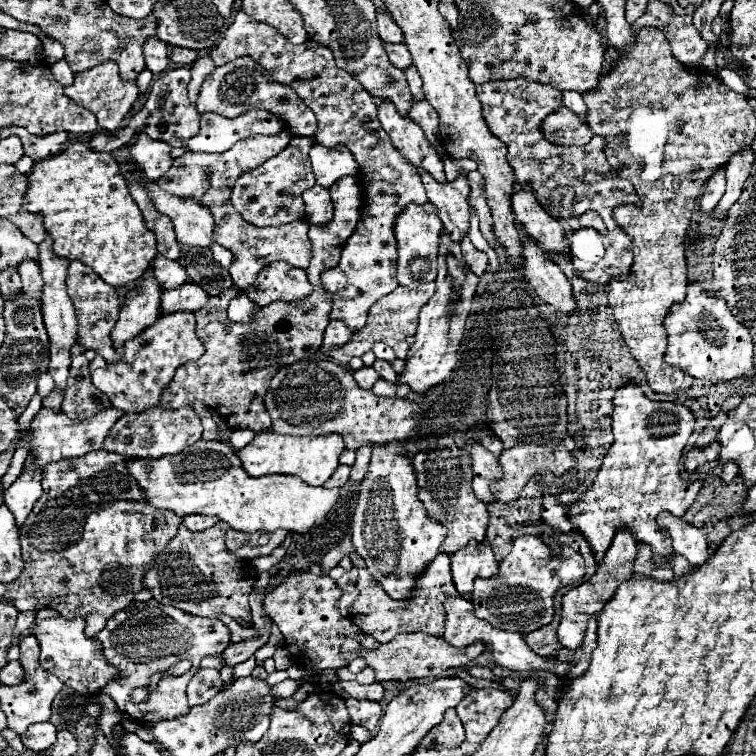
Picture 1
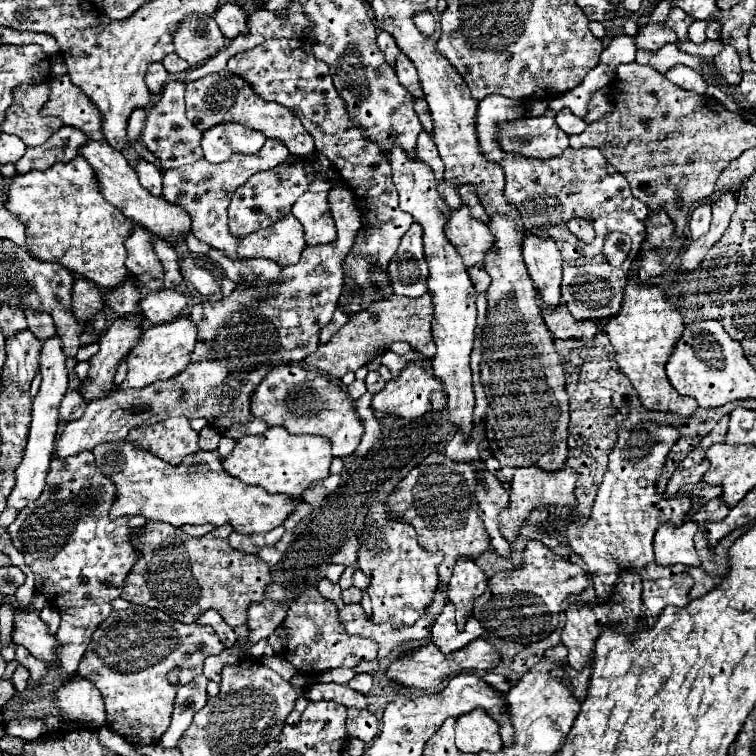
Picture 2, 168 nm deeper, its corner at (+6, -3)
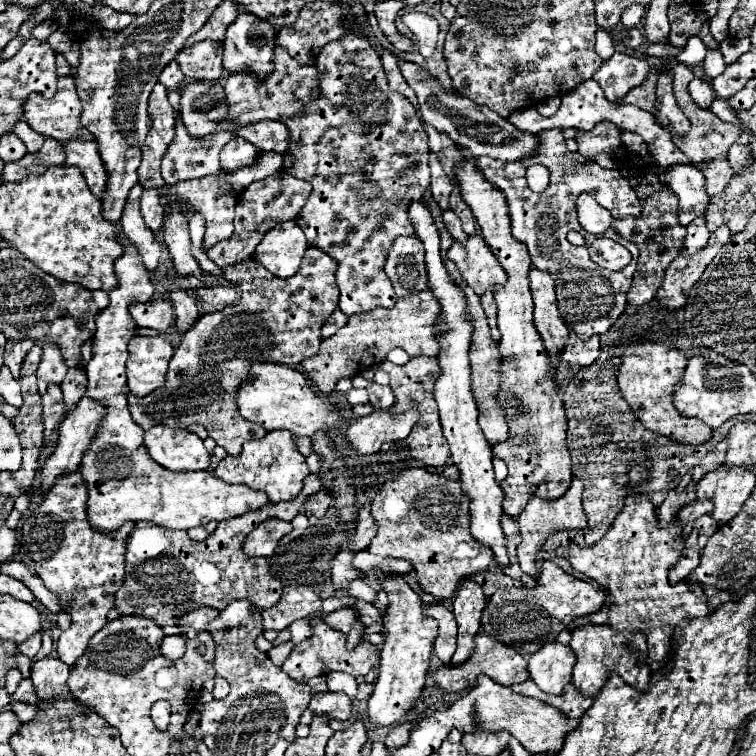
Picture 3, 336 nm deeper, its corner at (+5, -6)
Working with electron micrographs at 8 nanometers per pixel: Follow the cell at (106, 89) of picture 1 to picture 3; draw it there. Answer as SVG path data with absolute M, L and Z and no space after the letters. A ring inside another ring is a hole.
M70 75L66 77L58 77L58 91L54 93L52 99L44 99L44 95L36 95L32 93L28 97L28 101L24 103L24 119L26 123L38 131L44 137L54 137L58 141L74 141L74 139L94 139L94 135L80 125L80 111L82 111L82 103L80 97L76 93L74 87L74 79Z

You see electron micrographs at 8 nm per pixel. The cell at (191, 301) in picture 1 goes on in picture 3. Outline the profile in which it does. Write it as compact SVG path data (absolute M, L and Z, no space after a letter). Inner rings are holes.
M152 299L146 303L130 303L130 315L138 327L166 331L174 325L174 307L168 299Z

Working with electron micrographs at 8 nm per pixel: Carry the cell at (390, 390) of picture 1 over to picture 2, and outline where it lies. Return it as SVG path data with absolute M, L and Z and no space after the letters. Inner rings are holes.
M367 392L359 400L355 400L355 412L359 414L361 420L369 420L369 416L373 416L373 412L371 412L371 398L373 396Z

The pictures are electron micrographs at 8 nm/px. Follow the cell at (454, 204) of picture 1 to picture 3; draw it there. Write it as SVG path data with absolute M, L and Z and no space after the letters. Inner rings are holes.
M472 235L464 243L456 243L454 239L446 257L456 263L468 287L478 295L482 295L494 283L502 285L506 281L506 271L500 267L494 251L480 235Z

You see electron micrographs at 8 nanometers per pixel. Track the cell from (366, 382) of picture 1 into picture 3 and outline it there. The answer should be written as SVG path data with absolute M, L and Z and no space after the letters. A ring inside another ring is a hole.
M350 389L346 391L346 399L350 405L358 405L358 403L368 403L368 391L366 389Z

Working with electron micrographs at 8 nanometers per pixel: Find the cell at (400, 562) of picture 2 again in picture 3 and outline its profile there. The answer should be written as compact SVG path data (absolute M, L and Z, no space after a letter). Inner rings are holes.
M384 573L380 579L382 589L388 595L388 607L382 611L382 627L386 635L386 643L380 651L380 671L376 679L376 689L368 699L368 717L370 729L380 725L392 725L402 719L402 715L414 705L424 687L424 677L428 671L428 659L438 635L436 619L424 615L424 607L428 607L420 593L416 593L404 579L402 573Z

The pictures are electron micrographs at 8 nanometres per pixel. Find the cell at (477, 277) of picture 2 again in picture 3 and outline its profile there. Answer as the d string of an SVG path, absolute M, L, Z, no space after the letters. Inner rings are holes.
M486 291L484 295L480 295L480 301L482 301L482 309L486 313L492 337L492 315L496 315L496 303L494 303L494 297L492 297L492 291Z

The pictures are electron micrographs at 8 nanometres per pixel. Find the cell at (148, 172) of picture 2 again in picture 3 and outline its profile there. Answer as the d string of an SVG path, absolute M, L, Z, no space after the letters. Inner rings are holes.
M156 187L144 189L144 193L140 197L140 211L142 211L144 223L152 231L158 231L164 221L164 205L160 199L162 199L162 195L160 195L160 191L156 191Z

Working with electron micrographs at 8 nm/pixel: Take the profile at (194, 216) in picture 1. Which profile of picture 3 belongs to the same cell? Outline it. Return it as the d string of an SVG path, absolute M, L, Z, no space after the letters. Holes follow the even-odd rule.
M76 139L64 143L66 149L66 165L80 167L84 179L88 181L90 191L100 199L104 197L104 189L108 183L108 171L98 155L96 141L84 141Z

